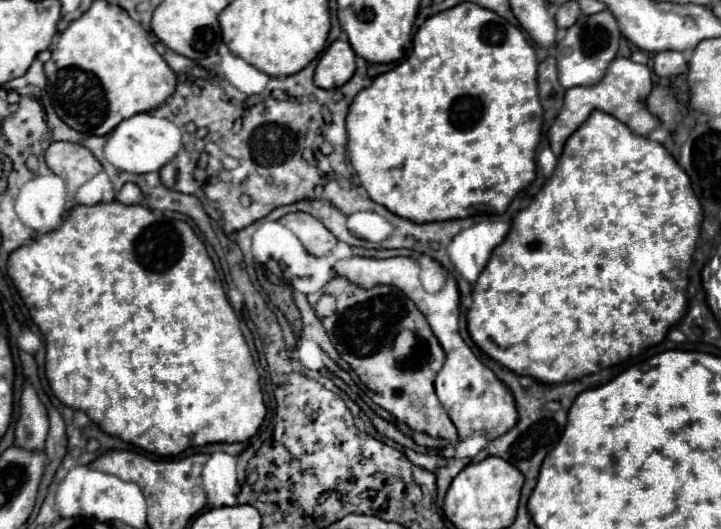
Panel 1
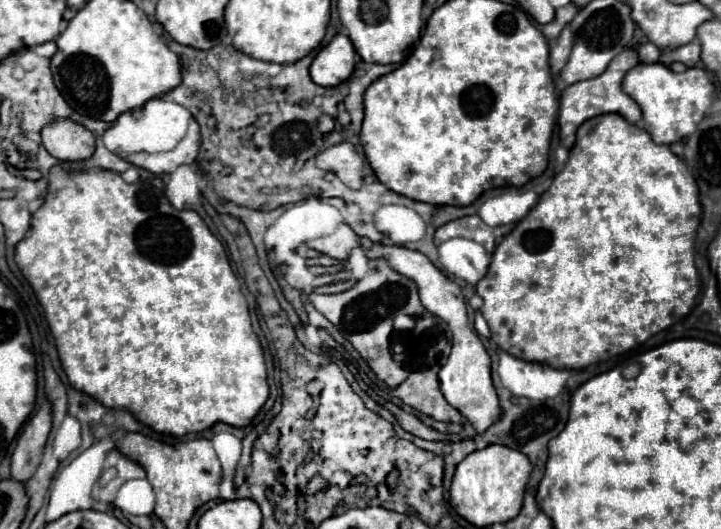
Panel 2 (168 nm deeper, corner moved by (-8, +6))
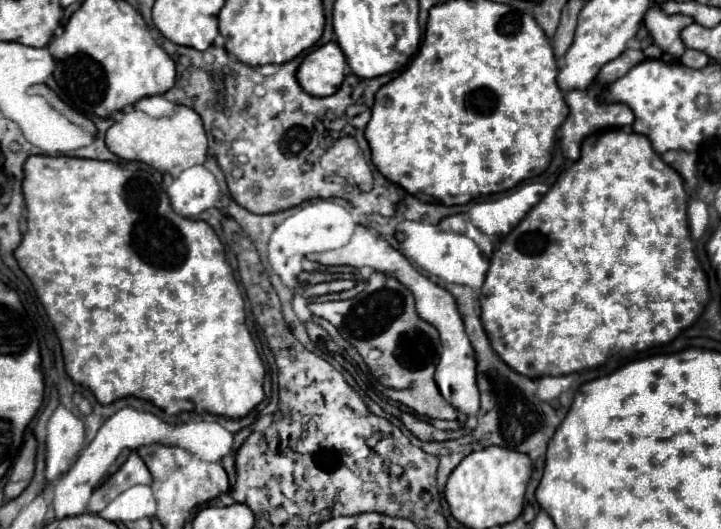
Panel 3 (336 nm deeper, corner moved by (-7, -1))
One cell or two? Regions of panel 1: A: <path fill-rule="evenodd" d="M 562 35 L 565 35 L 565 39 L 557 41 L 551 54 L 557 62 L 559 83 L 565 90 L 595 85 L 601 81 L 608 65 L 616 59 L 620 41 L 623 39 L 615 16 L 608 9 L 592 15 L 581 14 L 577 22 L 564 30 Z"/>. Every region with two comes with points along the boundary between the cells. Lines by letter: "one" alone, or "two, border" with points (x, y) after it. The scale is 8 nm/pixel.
A: one

